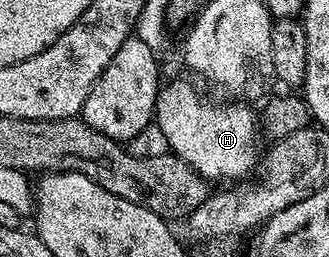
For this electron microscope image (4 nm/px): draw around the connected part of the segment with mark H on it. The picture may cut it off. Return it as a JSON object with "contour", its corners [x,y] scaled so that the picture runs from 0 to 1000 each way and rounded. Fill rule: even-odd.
{"contour":[[[526,315],[511,331],[511,323],[492,327],[486,335],[483,358],[477,366],[477,432],[471,444],[471,486],[489,498],[489,518],[502,529],[502,549],[511,576],[520,584],[529,611],[538,611],[550,626],[562,626],[581,646],[599,677],[626,696],[650,696],[647,689],[733,689],[720,696],[745,696],[760,685],[757,658],[778,661],[787,642],[787,580],[781,595],[781,518],[787,533],[787,455],[778,436],[766,440],[754,424],[754,405],[745,401],[696,401],[708,409],[669,409],[660,393],[632,393],[593,335],[574,315]]]}

